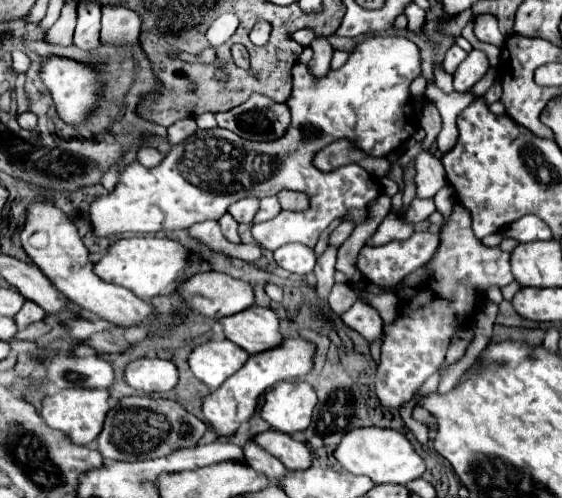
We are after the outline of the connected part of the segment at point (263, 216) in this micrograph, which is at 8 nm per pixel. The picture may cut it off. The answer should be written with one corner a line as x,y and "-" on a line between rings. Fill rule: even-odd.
277,196
263,198
263,200
261,200
261,208
259,208
259,212
255,214
253,222
257,224
257,222
271,220
271,218
275,218
279,212
281,212
281,206
279,206
279,200
277,200

